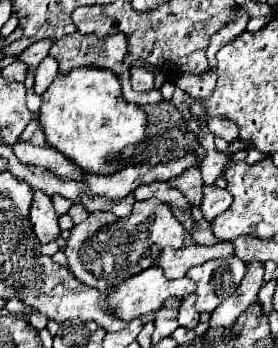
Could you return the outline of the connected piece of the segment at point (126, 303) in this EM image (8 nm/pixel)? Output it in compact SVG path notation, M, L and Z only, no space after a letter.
M149 267L145 271L141 271L137 277L129 277L129 281L121 283L121 287L117 287L113 293L107 295L109 299L109 307L121 317L121 319L137 319L141 315L147 315L147 313L155 313L157 309L163 307L163 303L171 297L177 297L177 299L185 299L187 295L195 293L195 285L191 279L183 277L183 279L167 279L165 273L159 269L159 267Z

